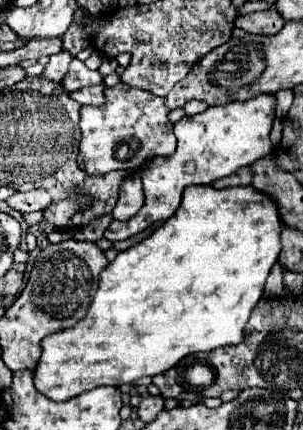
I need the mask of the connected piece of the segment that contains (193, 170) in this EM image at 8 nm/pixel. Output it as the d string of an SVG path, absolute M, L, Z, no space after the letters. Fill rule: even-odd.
M260 95L244 103L234 101L222 107L210 107L194 117L182 117L174 125L174 135L178 139L174 155L156 157L152 163L144 163L144 167L140 167L145 197L142 209L128 221L112 221L104 237L108 241L122 241L144 231L156 221L166 221L176 213L184 187L212 185L214 181L236 173L240 167L248 167L256 159L272 153L270 129L274 121L274 105L274 95Z

